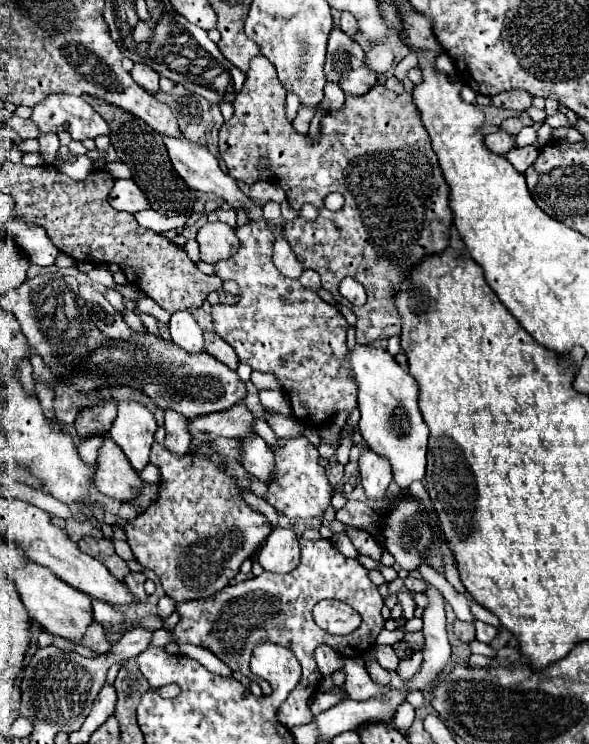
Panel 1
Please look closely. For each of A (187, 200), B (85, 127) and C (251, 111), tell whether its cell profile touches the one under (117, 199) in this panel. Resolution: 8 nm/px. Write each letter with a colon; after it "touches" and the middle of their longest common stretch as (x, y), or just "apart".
A: touches (142, 191)
B: apart
C: apart

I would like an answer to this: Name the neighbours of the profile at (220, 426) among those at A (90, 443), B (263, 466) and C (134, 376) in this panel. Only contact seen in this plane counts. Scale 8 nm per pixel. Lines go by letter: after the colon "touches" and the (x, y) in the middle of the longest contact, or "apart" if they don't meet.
A: apart
B: touches (248, 436)
C: touches (215, 412)

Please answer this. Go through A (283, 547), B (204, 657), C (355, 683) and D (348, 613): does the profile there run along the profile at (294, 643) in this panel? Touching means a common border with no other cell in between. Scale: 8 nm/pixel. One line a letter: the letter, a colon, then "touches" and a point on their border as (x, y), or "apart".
A: touches (294, 568)
B: touches (211, 652)
C: touches (354, 656)
D: touches (340, 601)

